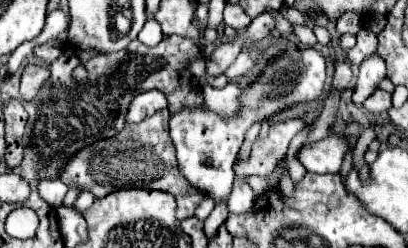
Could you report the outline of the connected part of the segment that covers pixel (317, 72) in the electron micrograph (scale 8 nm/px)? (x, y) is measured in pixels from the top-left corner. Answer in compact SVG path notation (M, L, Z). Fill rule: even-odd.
M286 49L274 57L262 73L246 87L240 87L240 109L236 115L226 117L208 111L204 105L184 107L170 117L170 137L178 153L180 173L198 189L220 201L230 195L234 181L236 155L244 143L246 131L254 123L264 123L280 111L296 107L300 103L316 101L324 93L326 85L326 59L314 49Z

